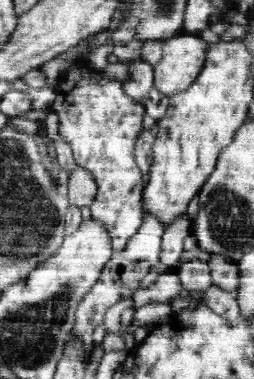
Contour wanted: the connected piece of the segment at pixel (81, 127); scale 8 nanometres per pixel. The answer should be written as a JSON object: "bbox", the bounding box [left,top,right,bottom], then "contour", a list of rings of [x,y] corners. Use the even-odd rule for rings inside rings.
{"bbox":[51,57,146,249],"contour":[[[87,57],[73,61],[54,89],[56,98],[51,108],[58,116],[58,136],[54,140],[64,140],[72,150],[78,170],[86,171],[90,179],[94,179],[95,197],[89,206],[91,219],[106,229],[112,249],[122,249],[126,240],[138,232],[139,225],[142,224],[142,173],[135,158],[137,140],[145,131],[146,105],[142,99],[136,100],[125,91],[124,80],[102,74],[102,69],[93,68]]]}

